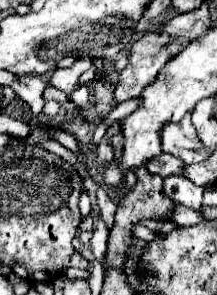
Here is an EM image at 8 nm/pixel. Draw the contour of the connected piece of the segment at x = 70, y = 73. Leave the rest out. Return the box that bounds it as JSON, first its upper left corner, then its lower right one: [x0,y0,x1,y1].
[50,57,93,95]

